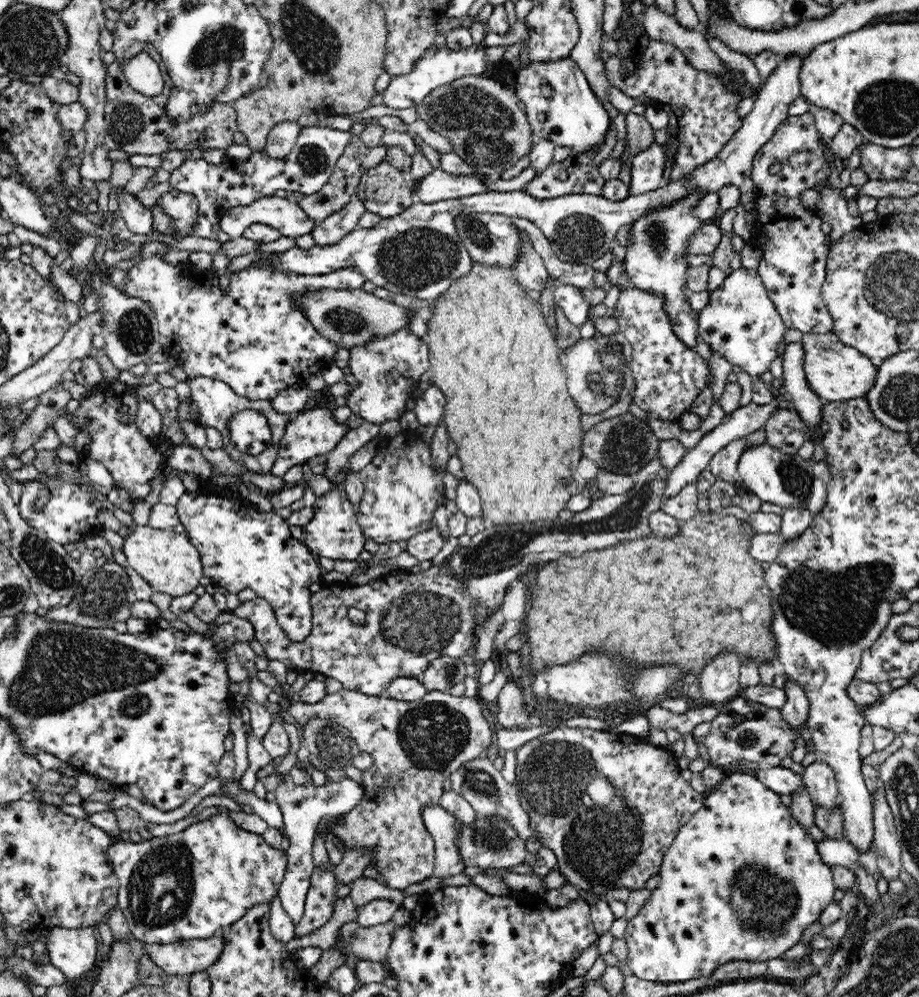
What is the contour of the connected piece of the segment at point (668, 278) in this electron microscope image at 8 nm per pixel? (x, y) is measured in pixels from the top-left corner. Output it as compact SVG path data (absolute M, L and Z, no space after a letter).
M694 189L694 192L690 192L686 198L678 200L676 204L638 217L629 232L629 243L626 247L624 262L627 276L630 277L636 288L665 296L665 313L669 314L674 334L677 334L678 339L682 339L682 343L686 344L686 347L690 347L692 351L697 345L699 328L690 313L689 295L691 292L687 288L689 269L686 267L684 258L688 253L690 236L704 223L693 214L694 208L703 196L702 192Z

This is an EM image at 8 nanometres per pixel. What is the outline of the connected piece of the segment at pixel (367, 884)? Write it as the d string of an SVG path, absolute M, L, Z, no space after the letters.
M359 876L355 881L352 881L349 894L358 908L378 899L390 899L400 906L405 898L401 890L390 888L384 882L372 879L372 876Z

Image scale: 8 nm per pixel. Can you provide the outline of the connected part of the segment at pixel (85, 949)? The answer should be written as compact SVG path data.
M51 926L42 931L52 963L67 978L76 979L88 972L98 956L94 927L62 928Z

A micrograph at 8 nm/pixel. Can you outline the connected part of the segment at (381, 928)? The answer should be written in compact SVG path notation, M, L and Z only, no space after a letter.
M393 921L370 928L359 927L350 940L350 952L358 960L386 963L396 924Z

